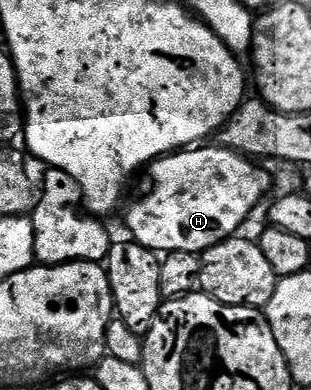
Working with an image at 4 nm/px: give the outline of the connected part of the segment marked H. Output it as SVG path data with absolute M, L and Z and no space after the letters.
M193 146L187 150L181 150L171 153L166 156L161 156L159 160L152 161L147 169L146 175L152 185L148 188L148 193L145 196L140 196L128 208L128 228L132 231L131 239L137 244L146 246L152 252L157 254L167 254L169 252L194 252L203 254L210 246L218 246L218 242L229 240L234 235L241 231L240 228L248 220L248 215L259 206L264 200L264 195L270 192L270 179L266 170L261 168L255 159L243 156L241 152L235 152L223 146L215 146L216 148L204 148L208 146Z

